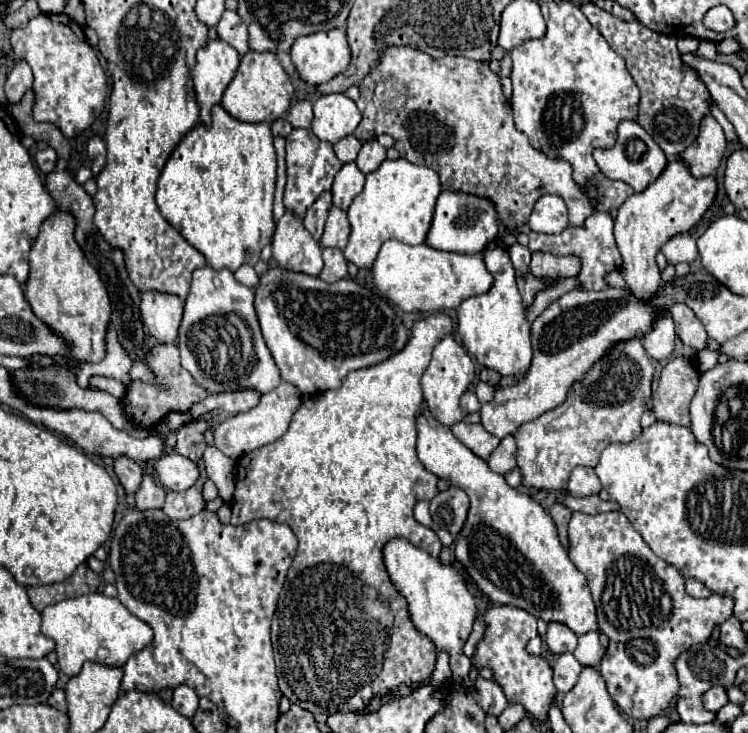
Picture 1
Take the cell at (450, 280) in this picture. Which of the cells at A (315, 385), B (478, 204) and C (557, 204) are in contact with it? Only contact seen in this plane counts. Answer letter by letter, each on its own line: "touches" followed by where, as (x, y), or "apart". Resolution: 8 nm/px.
A: touches (385, 298)
B: touches (450, 251)
C: apart

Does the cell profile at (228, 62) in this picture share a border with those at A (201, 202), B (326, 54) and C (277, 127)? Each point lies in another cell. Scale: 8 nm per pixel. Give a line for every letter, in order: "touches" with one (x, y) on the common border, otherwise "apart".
A: touches (210, 116)
B: apart
C: apart

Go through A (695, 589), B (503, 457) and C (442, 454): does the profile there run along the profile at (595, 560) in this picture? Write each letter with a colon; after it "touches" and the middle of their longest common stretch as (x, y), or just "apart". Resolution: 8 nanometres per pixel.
A: touches (693, 596)
B: apart
C: touches (587, 585)

